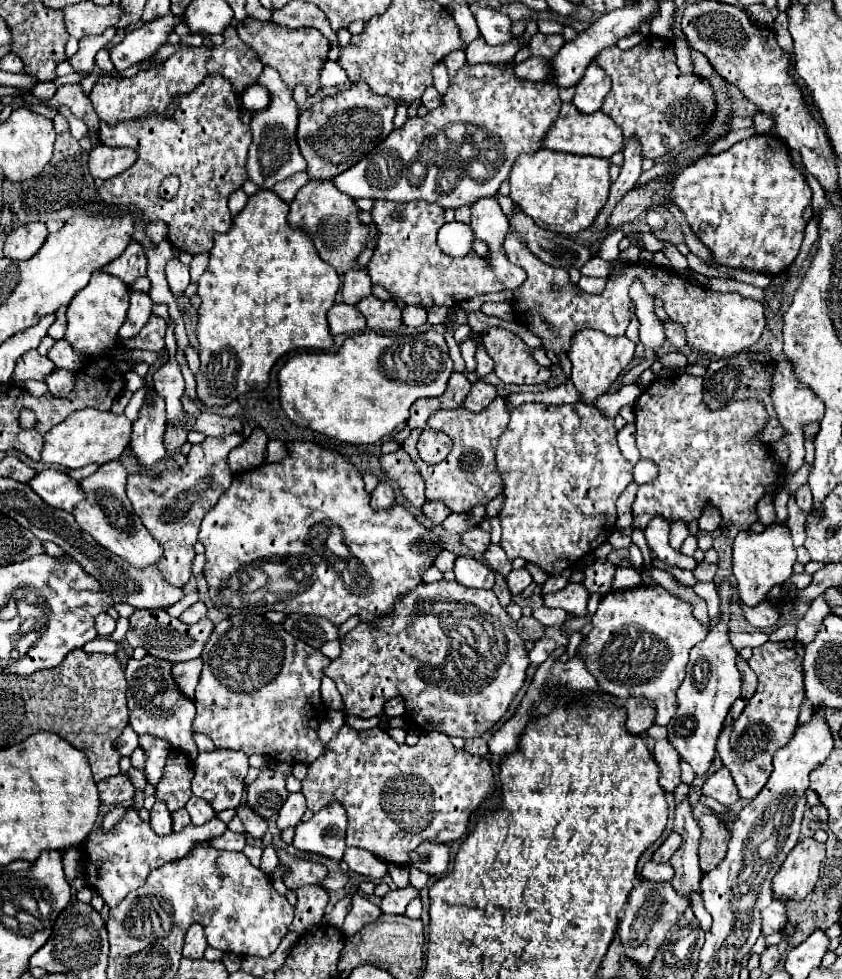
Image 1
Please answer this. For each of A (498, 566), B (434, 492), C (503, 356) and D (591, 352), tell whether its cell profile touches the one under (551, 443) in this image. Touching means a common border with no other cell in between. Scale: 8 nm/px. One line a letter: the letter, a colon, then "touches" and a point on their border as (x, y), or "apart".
A: touches (506, 552)
B: touches (495, 452)
C: apart
D: touches (586, 403)

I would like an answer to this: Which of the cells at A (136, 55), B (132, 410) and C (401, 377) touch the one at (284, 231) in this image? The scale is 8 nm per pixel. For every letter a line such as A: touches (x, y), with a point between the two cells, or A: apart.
A: apart
B: apart
C: touches (318, 349)

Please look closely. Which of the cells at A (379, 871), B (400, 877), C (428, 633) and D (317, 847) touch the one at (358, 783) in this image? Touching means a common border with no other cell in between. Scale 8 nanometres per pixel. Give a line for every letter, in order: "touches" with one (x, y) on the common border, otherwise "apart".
A: touches (370, 852)
B: touches (399, 864)
C: touches (437, 731)
D: touches (346, 817)

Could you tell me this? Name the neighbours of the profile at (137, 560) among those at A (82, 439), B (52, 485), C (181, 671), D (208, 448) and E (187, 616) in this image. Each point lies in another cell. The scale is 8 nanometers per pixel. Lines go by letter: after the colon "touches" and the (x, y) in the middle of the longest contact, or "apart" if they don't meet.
A: touches (109, 461)
B: touches (83, 495)
C: apart
D: touches (141, 521)
E: apart

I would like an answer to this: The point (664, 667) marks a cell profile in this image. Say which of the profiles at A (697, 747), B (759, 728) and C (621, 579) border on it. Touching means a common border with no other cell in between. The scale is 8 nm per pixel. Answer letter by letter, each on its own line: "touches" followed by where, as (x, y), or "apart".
A: touches (684, 676)
B: apart
C: touches (626, 589)

